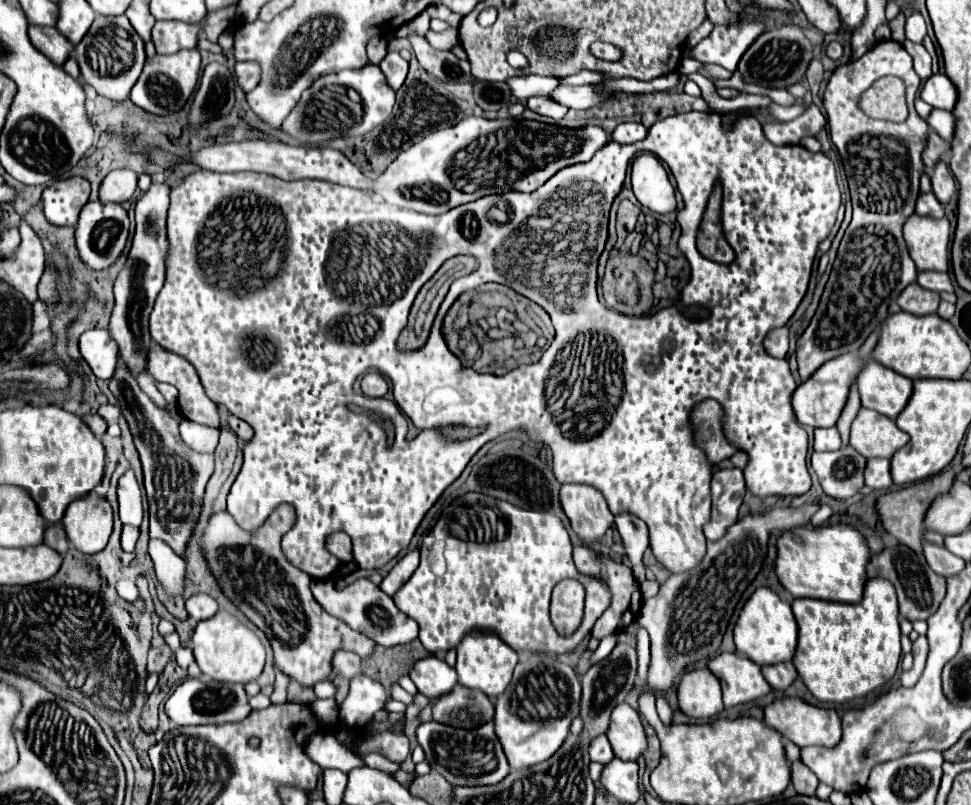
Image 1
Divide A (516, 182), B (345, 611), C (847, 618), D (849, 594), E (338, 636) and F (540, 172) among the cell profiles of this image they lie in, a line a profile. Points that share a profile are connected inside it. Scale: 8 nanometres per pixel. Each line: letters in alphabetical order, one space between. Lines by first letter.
A F
B
C
D
E

